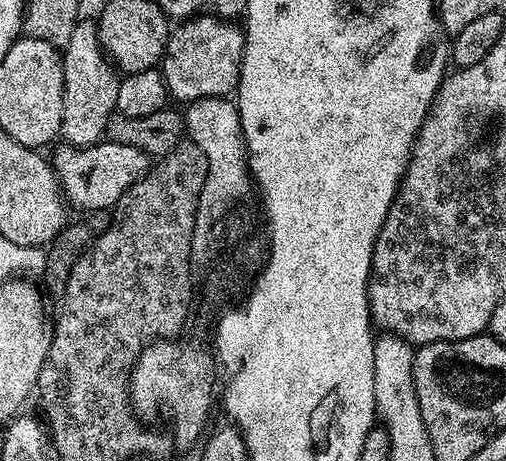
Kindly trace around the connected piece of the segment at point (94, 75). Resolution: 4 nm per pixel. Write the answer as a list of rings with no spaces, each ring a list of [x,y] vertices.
[[[79,21],[70,43],[62,54],[64,68],[64,112],[62,113],[61,141],[68,146],[95,146],[103,141],[112,115],[117,111],[116,92],[120,81],[116,67],[110,61],[98,38],[98,27],[93,21]]]

